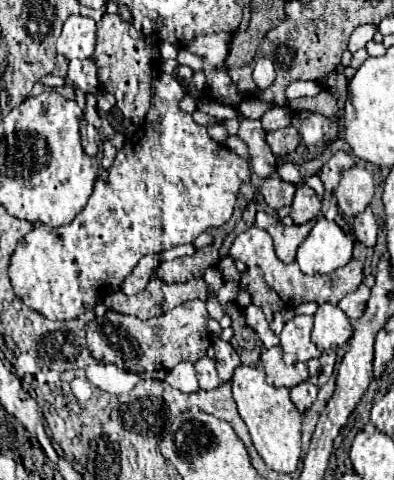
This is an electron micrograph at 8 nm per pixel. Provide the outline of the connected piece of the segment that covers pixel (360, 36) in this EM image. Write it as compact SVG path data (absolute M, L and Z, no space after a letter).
M360 25L360 27L356 27L354 33L352 33L352 37L350 37L348 49L352 53L356 53L358 49L362 49L374 37L374 33L376 33L376 25Z

